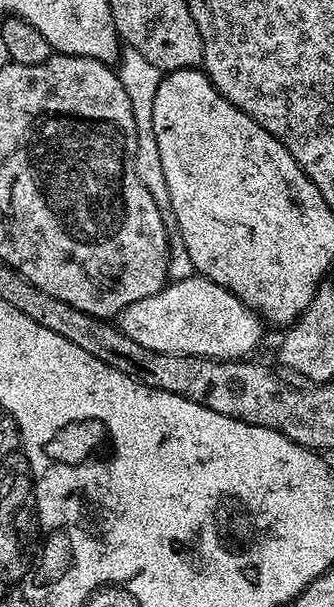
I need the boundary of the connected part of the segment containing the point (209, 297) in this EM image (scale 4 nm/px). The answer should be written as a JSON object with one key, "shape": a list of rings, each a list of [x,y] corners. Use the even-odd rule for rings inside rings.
{"shape":[[[185,274],[174,282],[166,283],[155,294],[147,298],[139,298],[139,302],[131,302],[121,315],[116,317],[116,327],[120,328],[127,338],[139,342],[147,350],[155,350],[163,354],[176,356],[207,356],[210,360],[239,360],[248,357],[249,352],[257,348],[261,340],[263,321],[257,313],[252,312],[234,292],[228,292],[223,286],[211,282],[205,276]]]}

